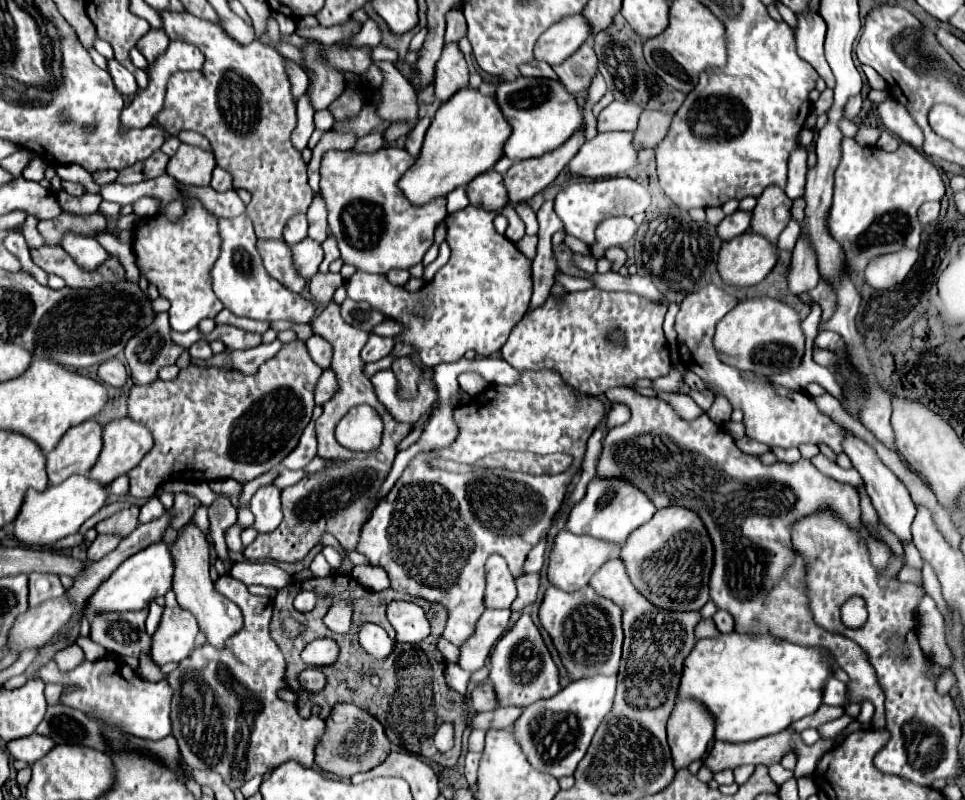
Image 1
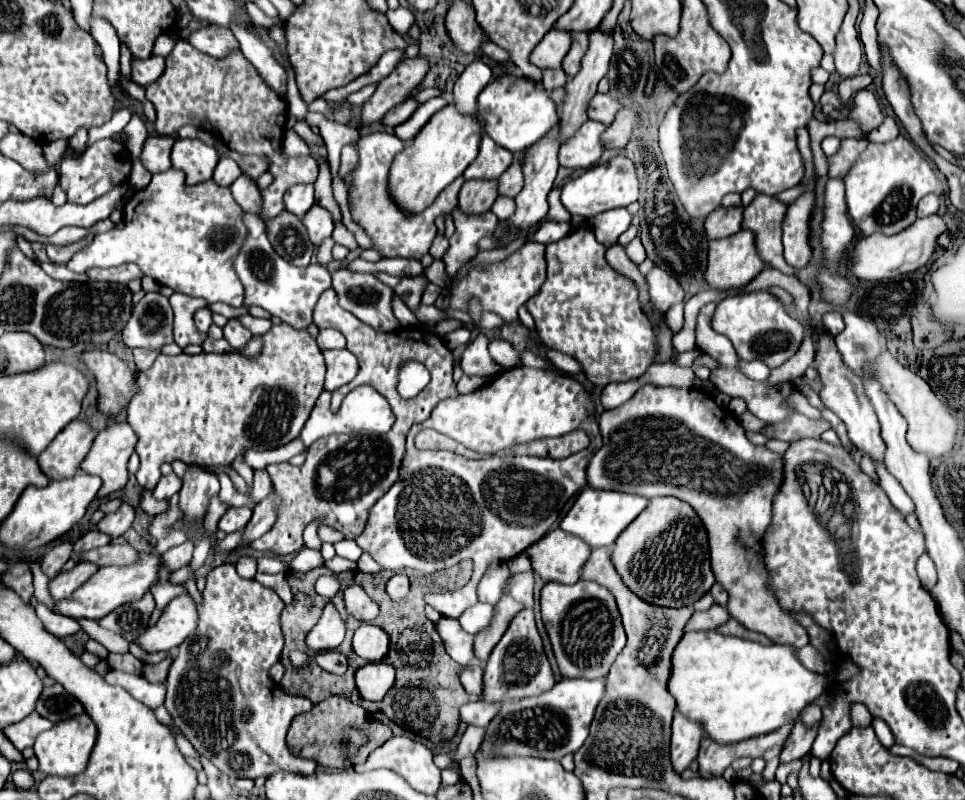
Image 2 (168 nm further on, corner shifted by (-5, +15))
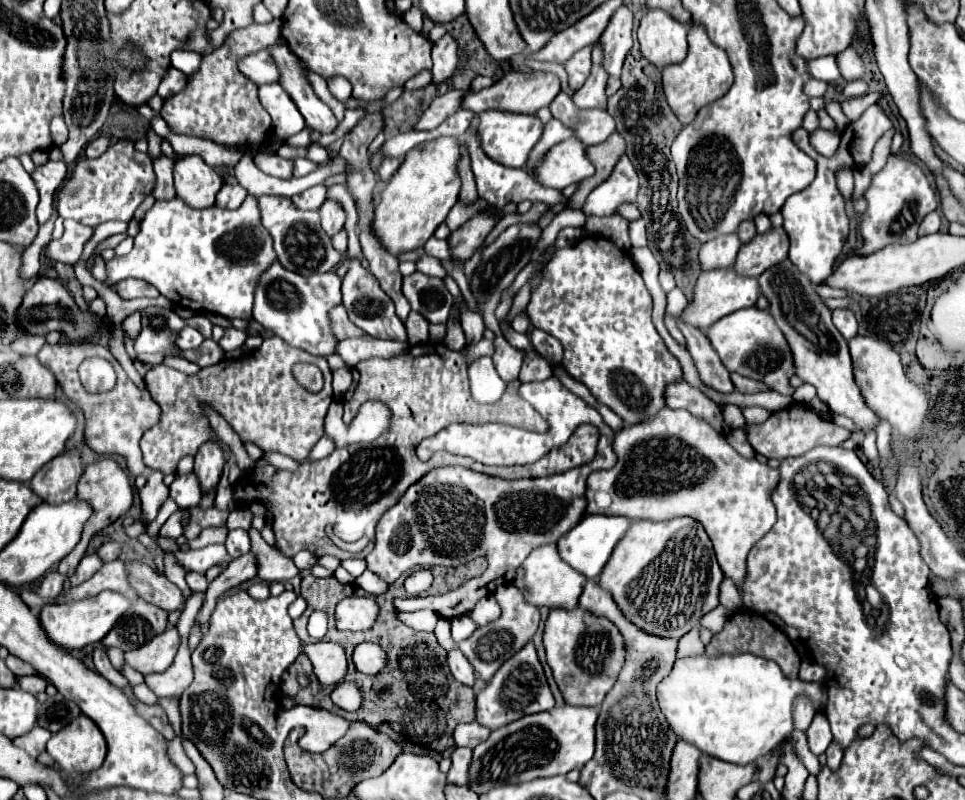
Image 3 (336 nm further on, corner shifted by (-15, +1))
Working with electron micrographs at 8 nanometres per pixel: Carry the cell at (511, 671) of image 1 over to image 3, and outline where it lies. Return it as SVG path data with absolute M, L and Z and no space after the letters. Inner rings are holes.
M529 642L523 650L519 650L513 658L509 658L491 678L491 682L477 694L475 702L475 722L481 726L489 726L489 730L501 728L509 722L519 720L521 716L551 710L555 706L555 700L551 696L551 690L547 686L543 668L539 664L537 652L533 642Z

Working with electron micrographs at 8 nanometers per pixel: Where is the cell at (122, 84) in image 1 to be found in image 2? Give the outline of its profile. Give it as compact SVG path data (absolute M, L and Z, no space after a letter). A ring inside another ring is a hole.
M151 56L147 60L141 58L133 58L133 70L131 70L131 80L139 86L149 86L151 82L155 82L163 70L165 70L165 58L161 56Z

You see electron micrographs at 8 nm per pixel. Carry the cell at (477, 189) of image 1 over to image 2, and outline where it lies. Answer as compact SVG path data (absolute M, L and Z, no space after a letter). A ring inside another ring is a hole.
M469 180L459 192L459 208L463 212L485 212L491 210L497 196L497 180Z

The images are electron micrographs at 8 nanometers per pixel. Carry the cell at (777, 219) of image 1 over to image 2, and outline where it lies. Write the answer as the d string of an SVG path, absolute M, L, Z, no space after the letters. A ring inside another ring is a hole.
M757 194L753 202L743 212L743 228L753 230L757 236L757 248L761 250L761 258L783 274L793 274L793 266L789 266L783 258L781 234L787 202L777 200L775 196Z

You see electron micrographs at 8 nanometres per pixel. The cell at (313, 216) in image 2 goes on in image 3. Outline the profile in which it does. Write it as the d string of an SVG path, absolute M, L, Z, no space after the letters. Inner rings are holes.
M327 198L323 202L323 206L319 208L319 214L321 214L321 226L329 236L337 234L343 228L345 218L347 218L341 204L337 200L331 200L331 198Z

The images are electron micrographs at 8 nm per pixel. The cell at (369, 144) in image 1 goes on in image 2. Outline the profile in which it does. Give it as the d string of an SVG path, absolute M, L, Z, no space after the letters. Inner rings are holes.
M409 98L409 100L405 100L405 102L401 102L399 106L391 108L391 110L385 114L385 118L379 120L379 124L381 124L381 126L391 126L391 128L395 128L395 126L403 124L403 122L415 112L415 108L417 108L417 102L415 102L413 98Z

